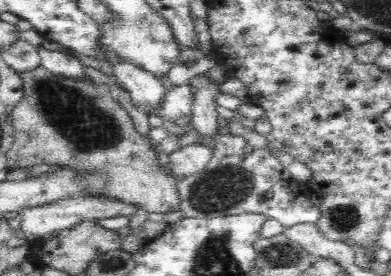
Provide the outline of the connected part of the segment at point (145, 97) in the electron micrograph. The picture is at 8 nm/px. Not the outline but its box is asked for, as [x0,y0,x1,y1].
[114,62,166,114]

